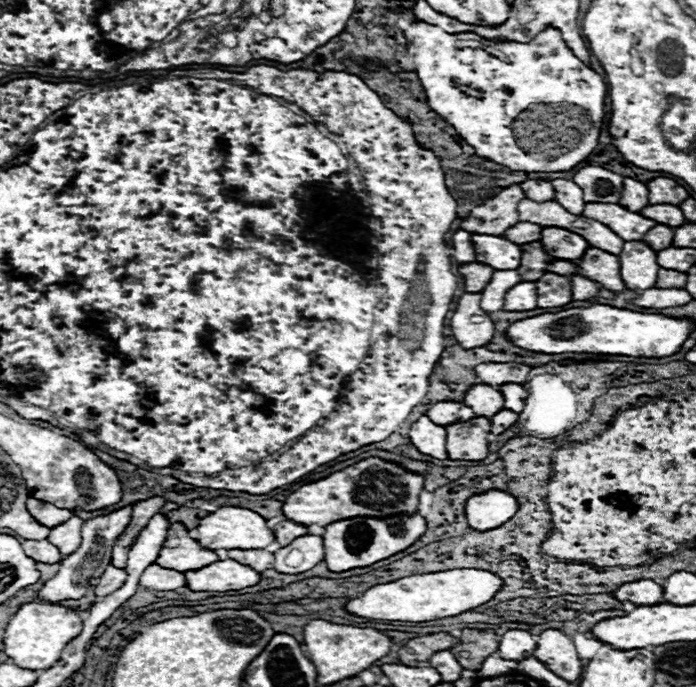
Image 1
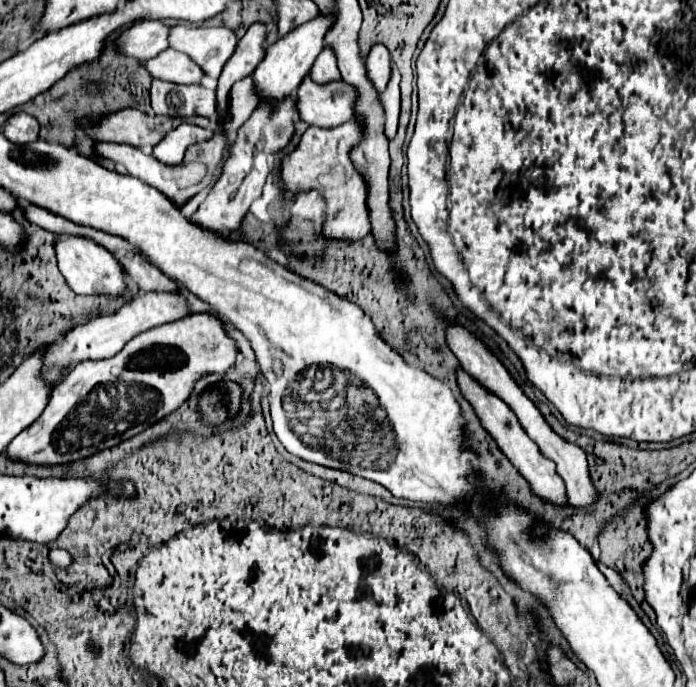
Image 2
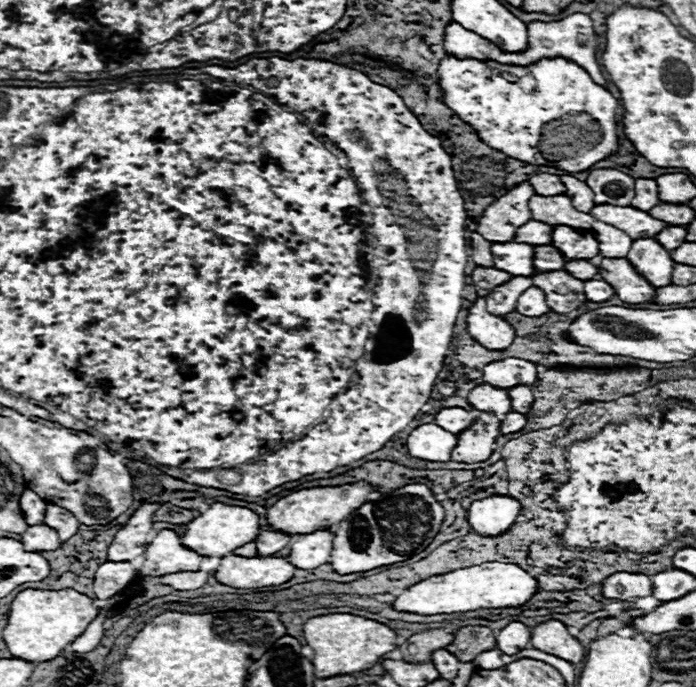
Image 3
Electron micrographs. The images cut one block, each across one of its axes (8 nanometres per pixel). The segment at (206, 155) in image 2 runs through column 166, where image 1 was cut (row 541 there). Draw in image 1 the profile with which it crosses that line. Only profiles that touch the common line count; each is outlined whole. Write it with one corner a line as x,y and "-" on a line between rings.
174,522
174,524
170,524
166,544
160,550
156,564
160,564
162,568
186,572
186,570
194,570
194,568
204,568
206,564
212,564
216,560
218,560
218,556
214,550
200,546
198,540
188,536
188,530
184,524

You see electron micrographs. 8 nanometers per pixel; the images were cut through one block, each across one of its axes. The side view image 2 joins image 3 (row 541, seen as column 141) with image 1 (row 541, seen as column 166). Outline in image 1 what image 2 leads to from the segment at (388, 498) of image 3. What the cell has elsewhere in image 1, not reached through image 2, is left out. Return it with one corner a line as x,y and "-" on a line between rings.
396,516
396,518
386,518
386,520
376,520
376,518
354,518
354,520
340,520
334,524
326,526
324,532
324,562
328,564
328,570
332,572
344,572
352,568
364,568
370,566
378,560
390,558
392,554
406,550
408,546
418,540
424,532
424,518
420,516

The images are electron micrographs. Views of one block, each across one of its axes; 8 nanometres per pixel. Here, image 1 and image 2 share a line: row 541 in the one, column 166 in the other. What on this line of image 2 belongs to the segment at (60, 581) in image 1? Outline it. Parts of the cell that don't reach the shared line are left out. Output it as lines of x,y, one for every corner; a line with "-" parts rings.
152,80
152,110
162,116
206,116
216,114
216,96
204,86
180,86

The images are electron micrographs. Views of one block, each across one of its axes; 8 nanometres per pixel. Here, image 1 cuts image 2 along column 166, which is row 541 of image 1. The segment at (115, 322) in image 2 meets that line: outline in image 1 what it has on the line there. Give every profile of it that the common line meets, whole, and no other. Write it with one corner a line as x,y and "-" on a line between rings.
300,536
274,552
274,570
282,574
302,574
324,560
320,536

